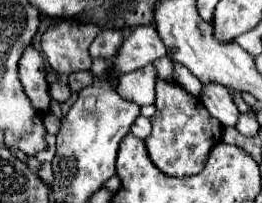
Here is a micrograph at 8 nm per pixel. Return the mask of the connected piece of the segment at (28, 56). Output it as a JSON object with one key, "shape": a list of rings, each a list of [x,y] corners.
{"shape":[[[29,45],[23,51],[23,57],[19,59],[19,79],[33,107],[41,113],[47,113],[51,97],[47,91],[49,85],[45,81],[45,63],[43,63],[41,53],[33,45]]]}

